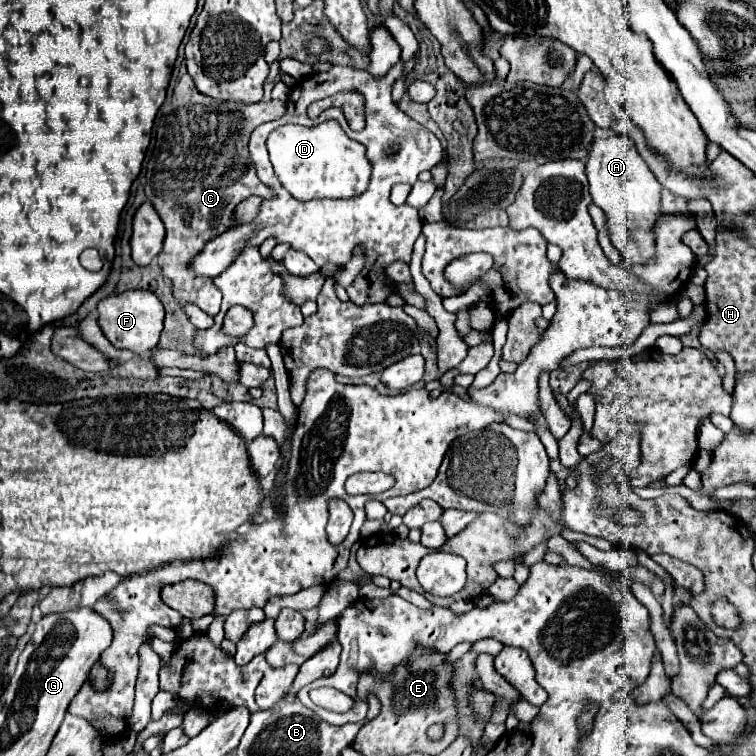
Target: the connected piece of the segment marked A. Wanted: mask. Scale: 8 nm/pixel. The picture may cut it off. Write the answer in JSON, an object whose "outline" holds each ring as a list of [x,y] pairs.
{"outline":[[[596,137],[590,151],[588,151],[588,163],[586,163],[586,175],[590,181],[590,195],[592,201],[606,213],[606,229],[610,235],[612,245],[622,255],[622,267],[628,269],[628,263],[648,263],[648,259],[654,255],[654,219],[660,217],[660,183],[644,163],[644,159],[638,155],[636,145],[628,137]]]}

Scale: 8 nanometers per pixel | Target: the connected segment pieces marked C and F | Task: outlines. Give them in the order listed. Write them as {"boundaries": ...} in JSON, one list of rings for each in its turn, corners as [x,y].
{"boundaries":[[[[188,73],[176,83],[172,111],[164,123],[156,125],[156,137],[146,165],[148,183],[144,191],[166,225],[158,267],[162,269],[162,275],[172,281],[172,295],[180,307],[192,303],[212,317],[220,311],[220,289],[210,277],[196,275],[190,269],[190,263],[194,255],[204,249],[208,239],[236,227],[232,223],[232,213],[238,203],[248,199],[248,195],[264,199],[272,195],[258,179],[254,163],[248,157],[248,139],[258,125],[274,121],[285,112],[286,103],[276,99],[260,103],[224,103],[208,99],[196,91]]],[[[124,291],[120,295],[106,297],[98,303],[98,313],[98,325],[116,349],[128,349],[136,355],[148,355],[156,349],[164,327],[164,305],[152,291]]]]}

